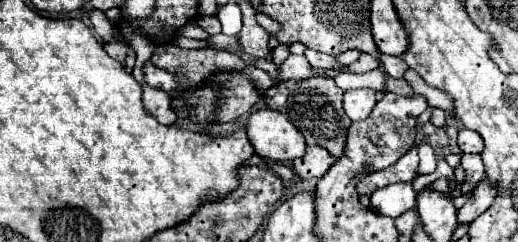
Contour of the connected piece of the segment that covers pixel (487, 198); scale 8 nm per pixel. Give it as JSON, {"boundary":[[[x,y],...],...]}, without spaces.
{"boundary":[[[480,179],[480,183],[474,187],[464,207],[458,211],[458,223],[474,221],[480,213],[484,213],[494,203],[494,197],[496,197],[494,185],[490,185],[490,181],[486,179]]]}

